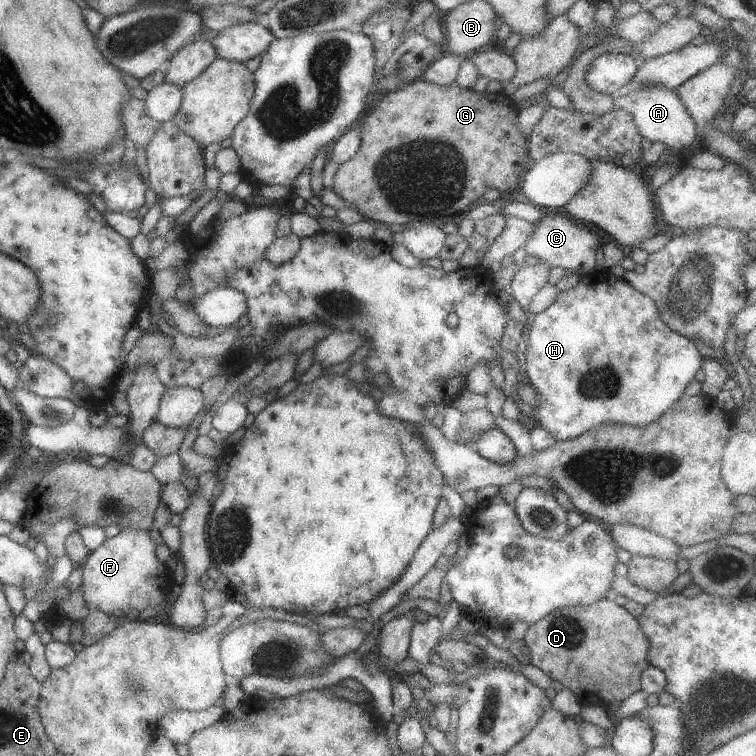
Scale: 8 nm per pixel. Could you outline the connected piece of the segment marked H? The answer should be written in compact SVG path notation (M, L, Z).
M593 269L578 278L577 284L564 291L559 291L555 300L545 310L536 315L529 316L527 323L527 335L525 336L525 381L533 387L538 394L538 403L535 407L537 413L537 426L549 432L555 440L565 440L579 436L582 432L598 427L600 424L631 424L631 426L643 426L653 422L657 416L661 416L683 392L683 388L691 382L695 372L700 367L702 357L699 355L696 345L687 337L681 336L669 330L661 319L655 303L649 296L635 290L623 278L618 278L608 270L598 271Z

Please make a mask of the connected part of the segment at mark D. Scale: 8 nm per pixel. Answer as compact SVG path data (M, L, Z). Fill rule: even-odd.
M605 598L599 599L590 605L566 606L551 611L549 614L542 616L539 620L537 620L537 622L530 623L521 640L524 642L526 650L529 654L527 663L532 664L535 666L535 668L539 668L541 672L547 674L547 676L549 676L549 678L551 678L551 680L555 682L557 686L568 688L576 696L576 699L581 703L591 702L600 704L602 703L600 699L603 696L604 700L607 702L616 700L617 702L621 703L628 696L631 696L633 692L640 690L639 676L641 676L641 672L643 672L643 670L645 670L645 668L648 666L646 654L649 648L649 641L644 635L644 632L641 632L637 619L632 614L629 614L629 612L625 610L625 607L619 606L614 601L607 600Z

